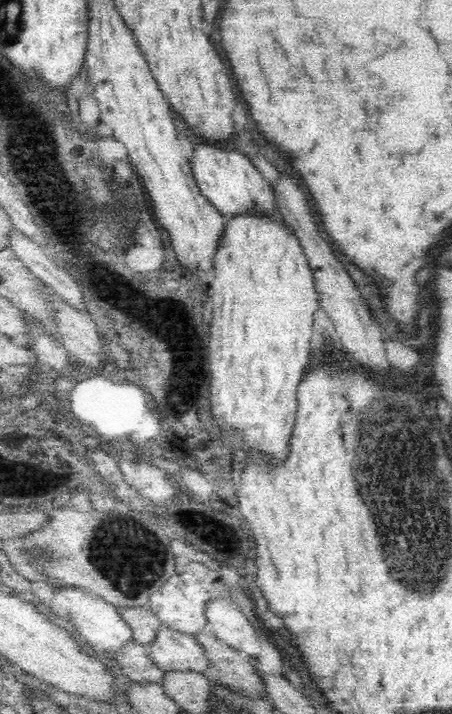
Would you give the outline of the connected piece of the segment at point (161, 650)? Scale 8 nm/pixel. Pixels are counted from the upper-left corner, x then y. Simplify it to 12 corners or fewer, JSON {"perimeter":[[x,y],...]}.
{"perimeter":[[161,624],[146,659],[161,671],[206,666],[194,635]]}

